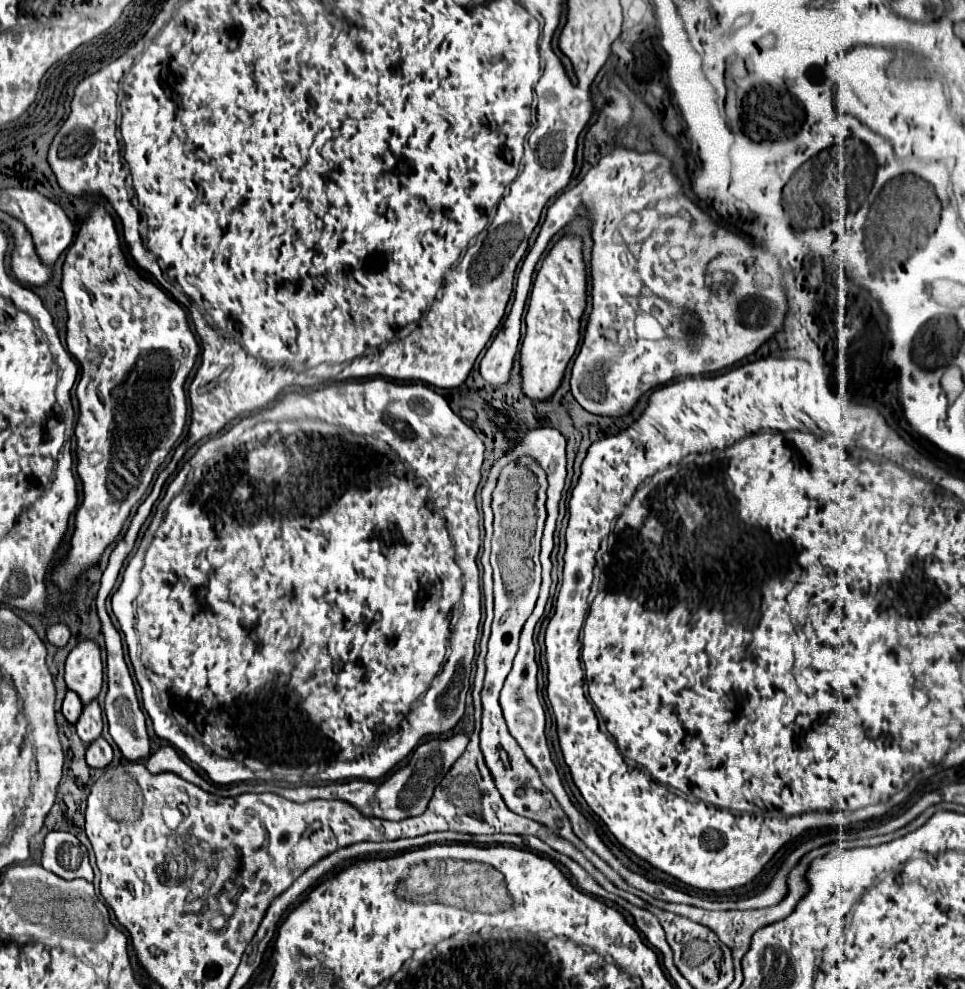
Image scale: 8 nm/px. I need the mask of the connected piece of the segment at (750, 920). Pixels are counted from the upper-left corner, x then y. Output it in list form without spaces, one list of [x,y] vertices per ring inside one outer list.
[[[613,876],[613,878],[609,878],[609,880],[611,880],[615,886],[623,888],[623,890],[635,892],[639,898],[643,898],[645,902],[649,902],[649,904],[653,904],[653,906],[657,906],[657,908],[663,908],[663,910],[667,910],[667,912],[673,912],[673,914],[679,914],[679,916],[691,918],[693,922],[703,924],[704,926],[707,926],[707,928],[715,930],[715,934],[721,938],[721,942],[725,942],[727,946],[731,946],[731,950],[733,950],[733,960],[737,960],[737,968],[739,968],[739,970],[741,970],[741,958],[745,956],[745,952],[747,952],[747,950],[749,950],[749,946],[751,946],[751,936],[753,936],[759,928],[763,928],[763,926],[767,926],[767,924],[773,924],[773,922],[779,922],[779,920],[787,918],[789,914],[793,914],[795,906],[799,904],[799,900],[801,900],[801,898],[805,896],[805,892],[807,892],[807,882],[805,882],[805,880],[789,880],[789,894],[787,894],[787,896],[785,896],[785,900],[781,900],[777,906],[763,908],[763,910],[711,911],[687,904],[669,904],[669,902],[655,900],[655,898],[651,898],[649,894],[639,892],[639,890],[635,890],[633,886],[629,886],[625,880],[621,880],[621,876]]]

